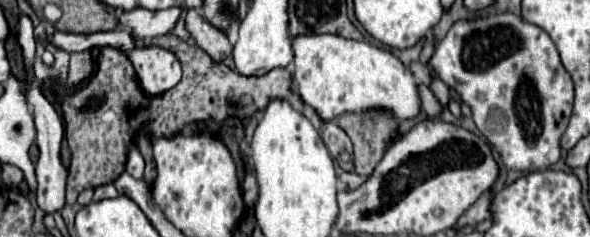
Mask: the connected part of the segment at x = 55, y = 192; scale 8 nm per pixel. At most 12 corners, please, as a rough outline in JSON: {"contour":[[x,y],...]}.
{"contour":[[38,80],[28,84],[34,110],[38,206],[64,208],[64,126]]}

